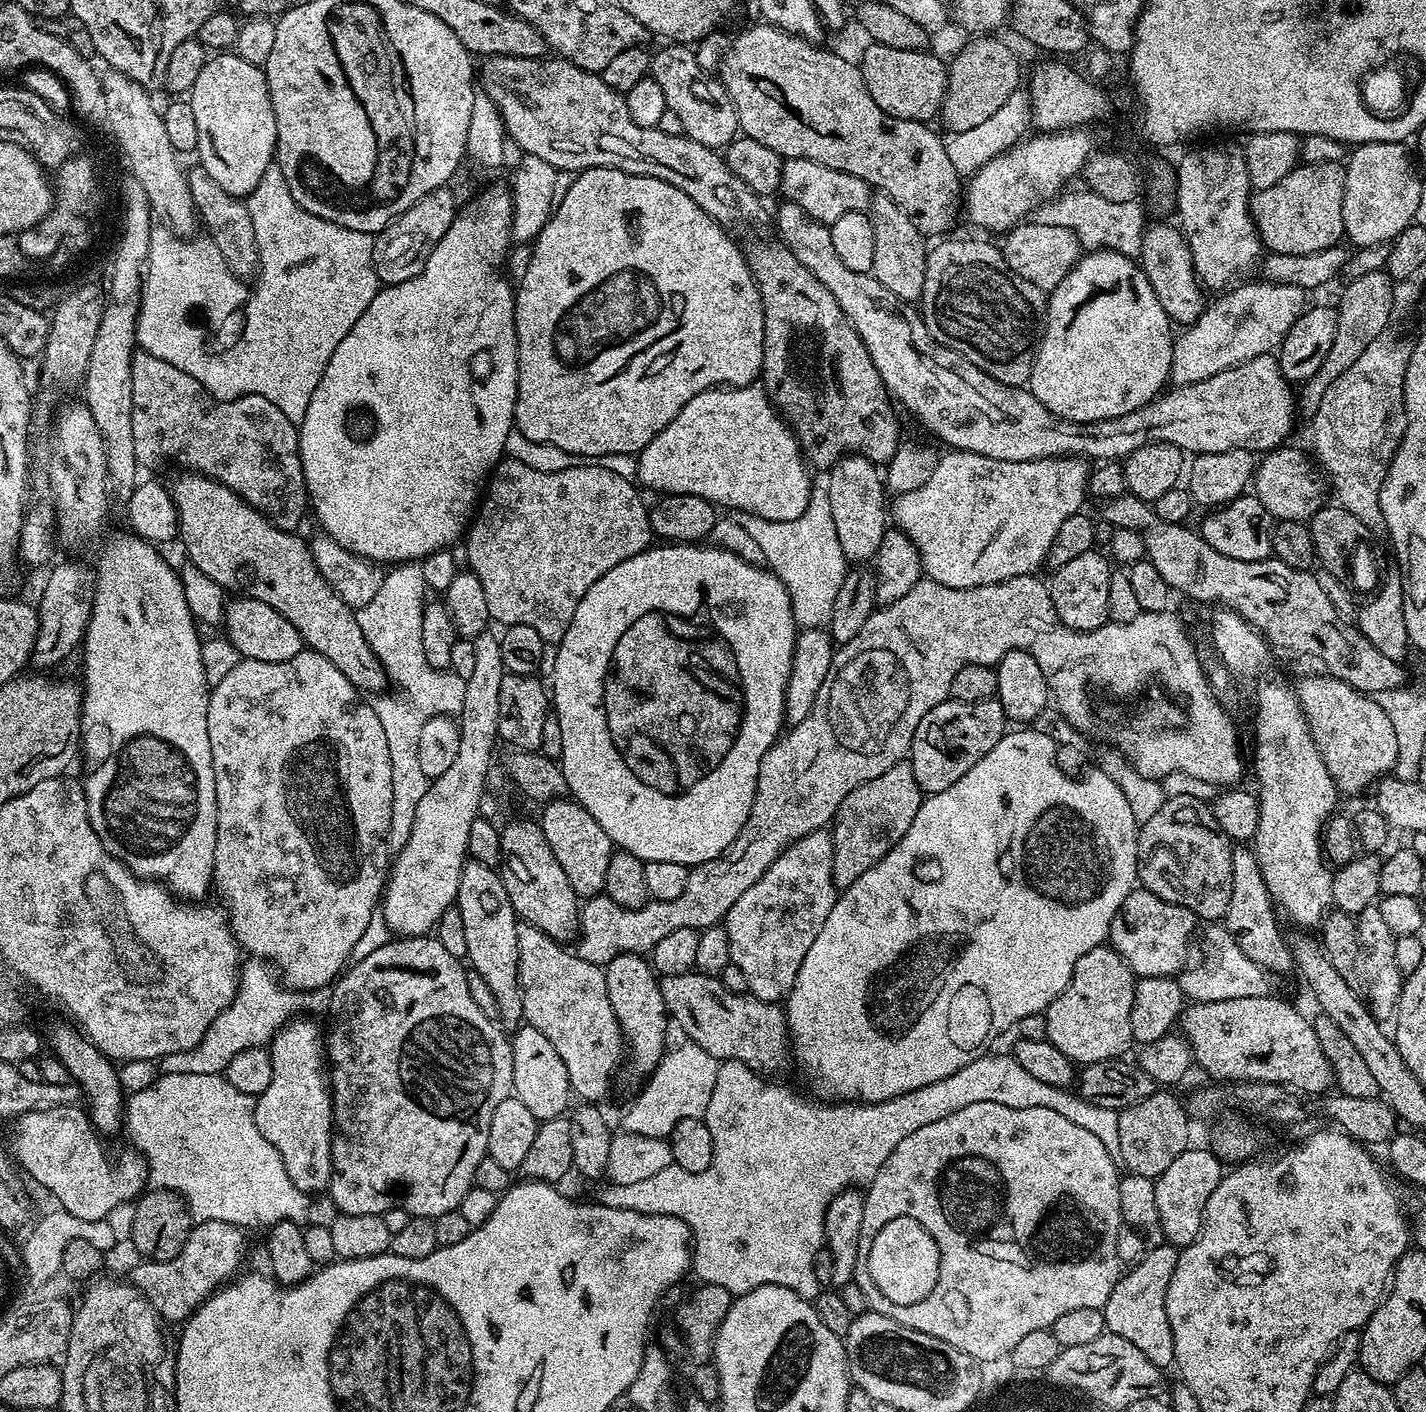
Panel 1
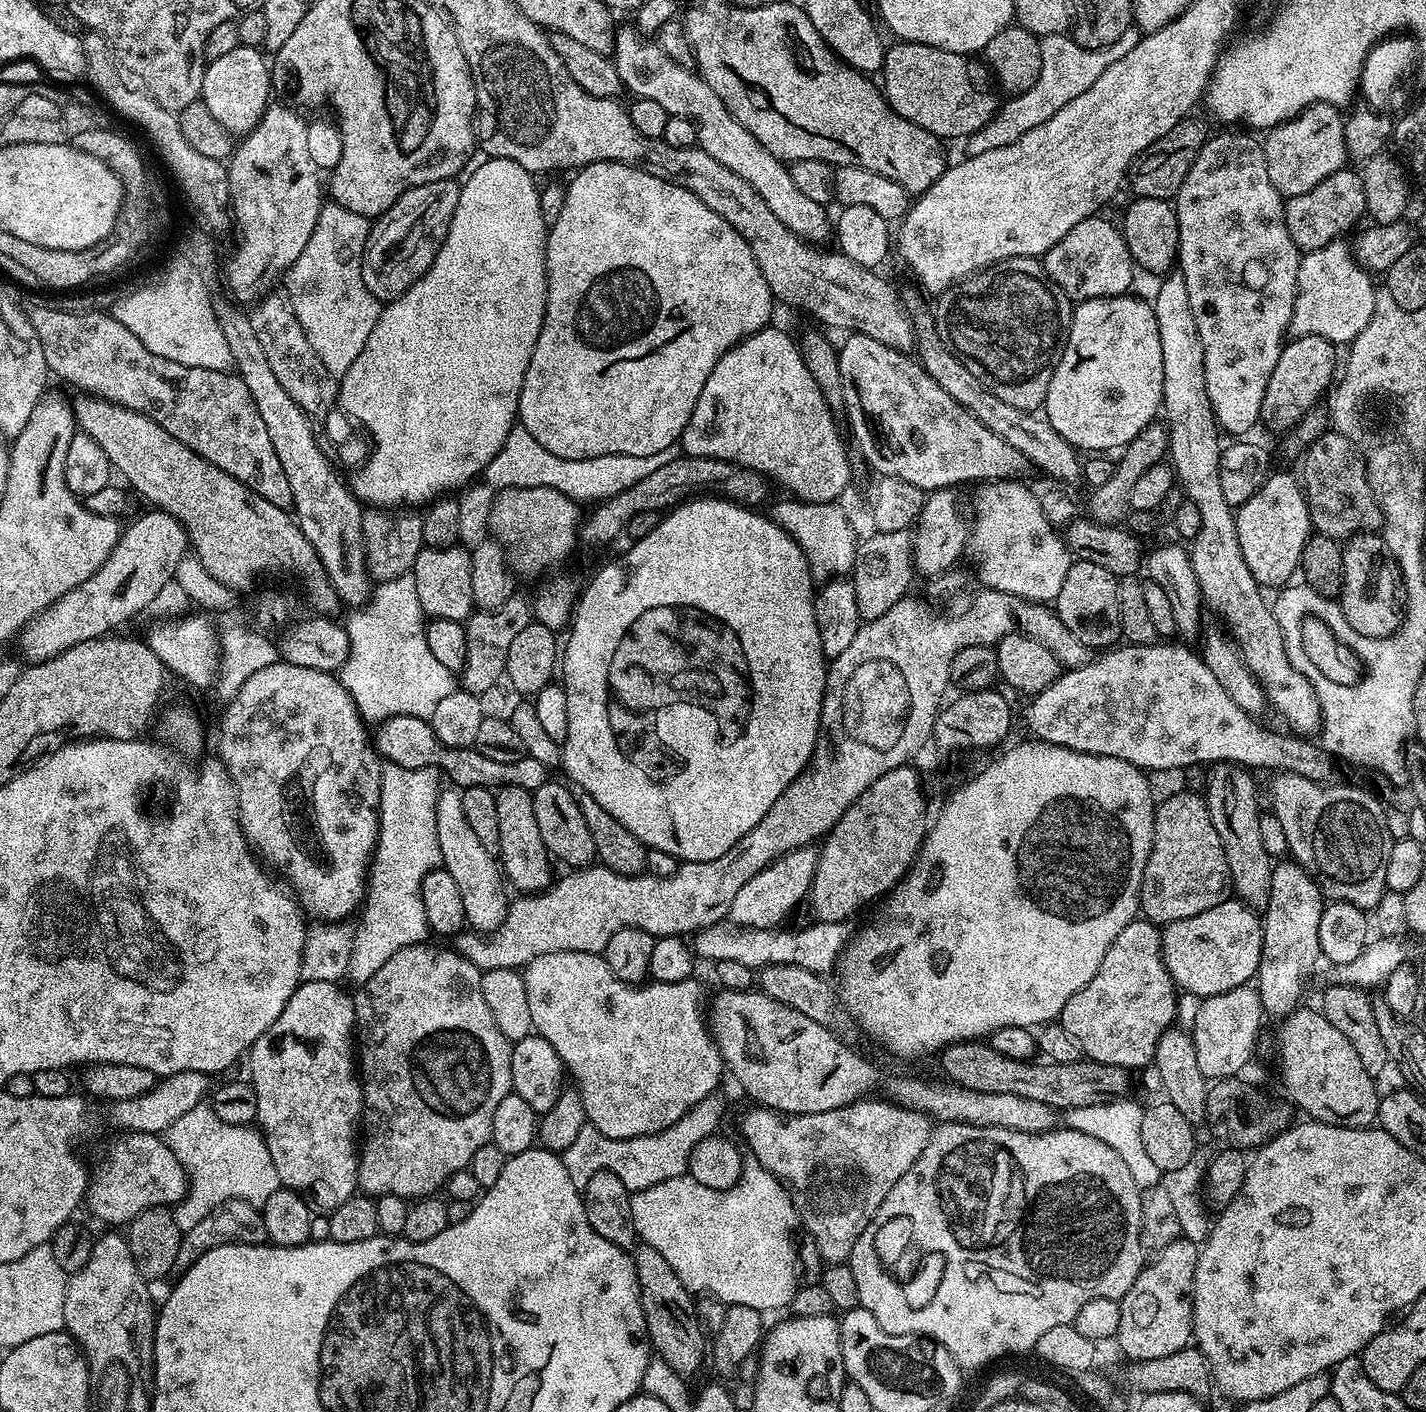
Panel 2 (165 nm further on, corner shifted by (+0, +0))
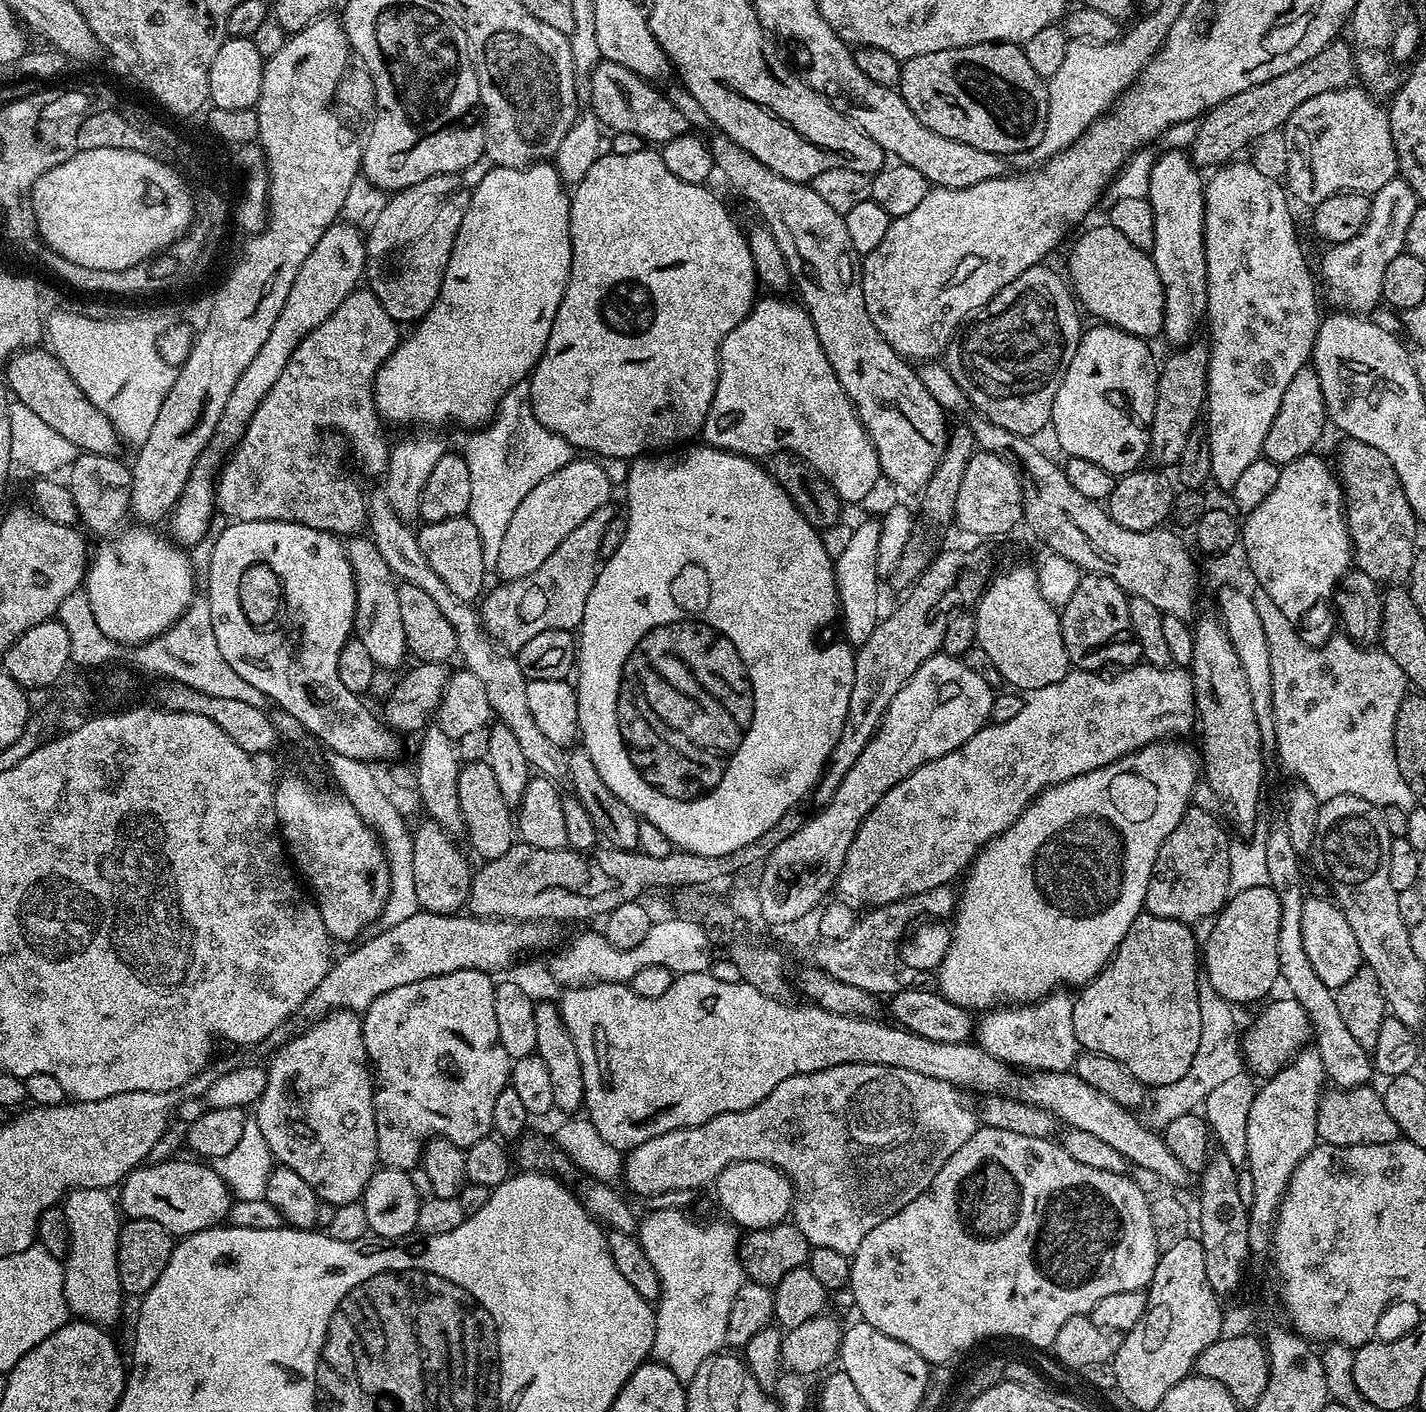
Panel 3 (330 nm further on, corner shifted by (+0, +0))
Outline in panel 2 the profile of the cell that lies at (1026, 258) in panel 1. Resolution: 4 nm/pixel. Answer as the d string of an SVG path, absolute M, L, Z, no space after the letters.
M1097 214L1078 222L1062 242L1055 244L1051 250L1045 252L1042 257L1042 267L1050 279L1066 293L1069 300L1079 302L1090 298L1102 298L1103 296L1123 296L1129 291L1132 284L1132 268L1134 261L1130 250L1124 241L1123 231L1116 228L1108 220L1103 220L1103 215Z

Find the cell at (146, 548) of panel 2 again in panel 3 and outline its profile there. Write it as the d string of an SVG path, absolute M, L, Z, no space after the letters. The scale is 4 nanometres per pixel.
M337 222L332 224L318 238L318 246L310 250L306 262L302 262L302 270L298 270L298 278L294 278L294 286L290 286L290 294L286 298L286 306L282 306L282 314L274 322L270 330L270 338L262 342L262 350L254 354L254 359L246 370L234 382L234 390L230 390L230 398L226 398L226 406L222 410L222 418L216 427L216 433L212 436L210 447L196 459L196 465L192 468L190 478L178 498L178 502L172 507L170 521L172 520L172 532L170 536L175 543L181 546L193 546L205 535L214 524L212 512L216 508L216 490L214 487L214 477L222 464L220 452L227 453L240 443L244 436L244 427L262 402L266 394L282 378L282 370L286 370L286 362L290 362L292 352L298 347L302 338L310 334L342 302L351 292L357 291L356 284L365 279L366 258L368 257L368 245L366 236L361 229L354 227L347 222Z

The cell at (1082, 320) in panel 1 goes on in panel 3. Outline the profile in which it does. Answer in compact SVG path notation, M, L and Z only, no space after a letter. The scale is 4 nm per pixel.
M1103 322L1083 333L1074 354L1074 362L1066 370L1062 386L1052 407L1051 431L1056 431L1056 440L1064 451L1065 457L1077 456L1089 462L1098 462L1102 470L1119 478L1128 472L1137 471L1145 463L1150 449L1148 443L1152 437L1152 419L1156 405L1156 377L1158 364L1152 361L1152 352L1141 337L1114 328Z

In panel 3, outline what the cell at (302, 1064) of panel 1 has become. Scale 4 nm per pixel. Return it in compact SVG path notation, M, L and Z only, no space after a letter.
M337 1008L307 1027L293 1040L292 1037L285 1039L266 1061L266 1090L254 1106L254 1119L258 1122L258 1130L266 1137L266 1146L270 1146L273 1157L283 1167L298 1170L298 1175L310 1182L321 1202L334 1205L354 1202L363 1197L378 1167L376 1115L372 1101L374 1076L364 1045L364 1025L357 1013Z

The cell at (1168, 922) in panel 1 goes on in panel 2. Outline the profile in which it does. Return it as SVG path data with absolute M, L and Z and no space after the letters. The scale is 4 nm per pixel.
M1238 898L1223 900L1218 902L1218 906L1210 906L1210 910L1202 910L1202 914L1194 918L1182 918L1178 922L1163 925L1162 947L1168 973L1180 992L1198 994L1201 998L1224 996L1226 990L1245 987L1255 977L1262 958L1263 937L1264 926L1257 909L1249 908Z

